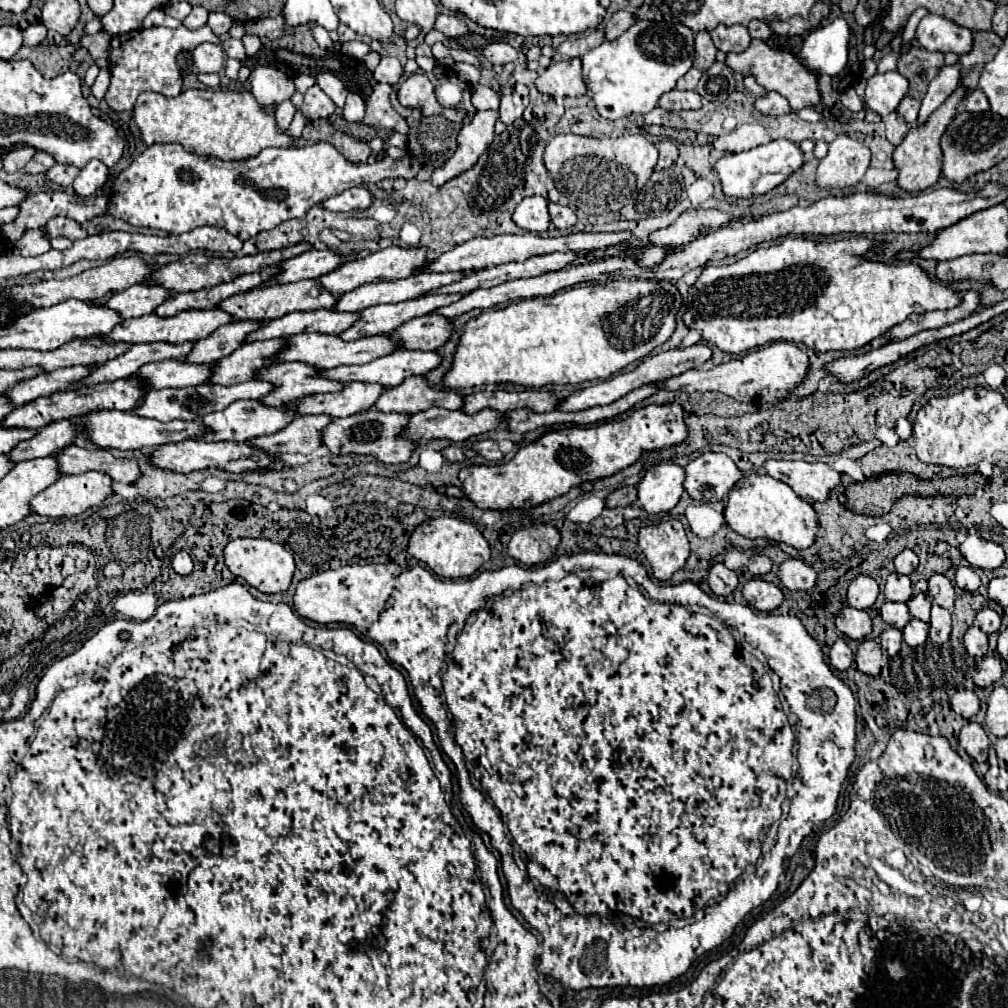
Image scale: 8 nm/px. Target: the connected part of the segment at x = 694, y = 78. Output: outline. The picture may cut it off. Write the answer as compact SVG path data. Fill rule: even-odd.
M690 69L684 77L678 79L676 89L696 89L700 77L702 77L702 71L698 71L698 69Z

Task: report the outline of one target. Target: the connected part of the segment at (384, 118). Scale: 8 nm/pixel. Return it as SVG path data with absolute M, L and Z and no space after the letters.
M376 83L372 87L372 93L366 99L366 125L376 125L384 129L394 129L400 133L408 133L406 121L392 109L390 105L390 91L392 87L388 83Z

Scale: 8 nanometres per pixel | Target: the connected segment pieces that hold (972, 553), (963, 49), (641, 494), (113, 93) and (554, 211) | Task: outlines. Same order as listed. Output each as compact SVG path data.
M968 535L960 545L960 551L972 567L996 569L1004 563L1004 549L992 541L984 541L978 535Z
M930 13L920 21L916 29L916 41L928 51L954 51L964 55L972 49L972 31L962 25L954 25L954 21L948 17Z
M658 463L650 467L638 483L638 501L648 513L662 513L676 507L684 493L684 467L676 463Z
M202 25L198 29L150 27L150 29L130 31L123 36L113 36L110 42L110 63L118 65L118 67L110 67L112 79L110 79L106 97L104 97L106 103L114 111L132 111L136 97L144 91L154 91L164 97L180 95L183 80L176 62L176 55L184 49L194 49L205 42L226 47L226 53L230 57L236 57L238 61L246 59L246 51L244 51L244 45L240 39L228 39L228 41L222 42L212 33L212 29L208 25Z
M550 203L550 205L548 205L548 213L550 213L552 225L554 225L556 229L568 229L568 227L576 225L576 221L578 221L576 213L574 213L568 205Z

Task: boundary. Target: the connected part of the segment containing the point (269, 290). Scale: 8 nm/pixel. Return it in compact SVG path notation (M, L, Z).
M304 279L296 283L278 283L278 285L258 287L258 289L252 289L250 293L238 293L222 301L220 307L228 311L234 319L242 321L242 319L276 319L292 311L312 311L312 309L324 309L324 307L332 309L334 301L338 301L338 297L334 297L332 293L326 293L326 289L322 289L322 285L318 285L316 279Z

